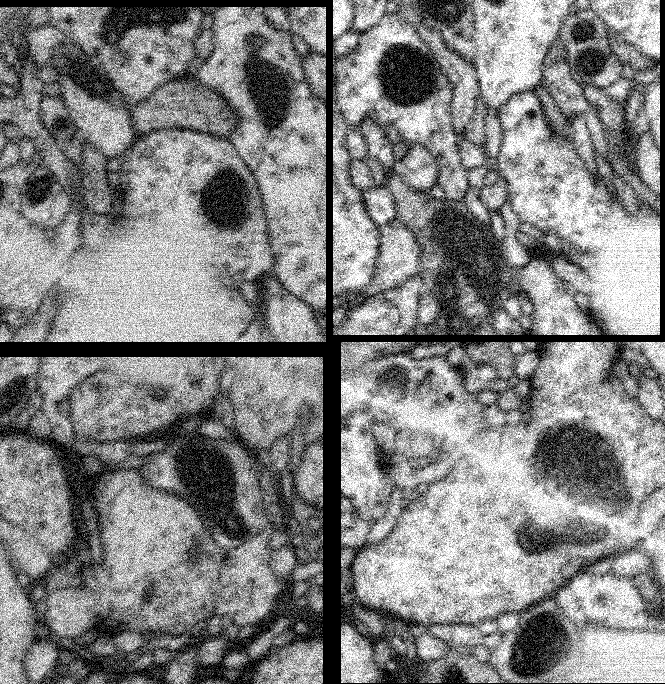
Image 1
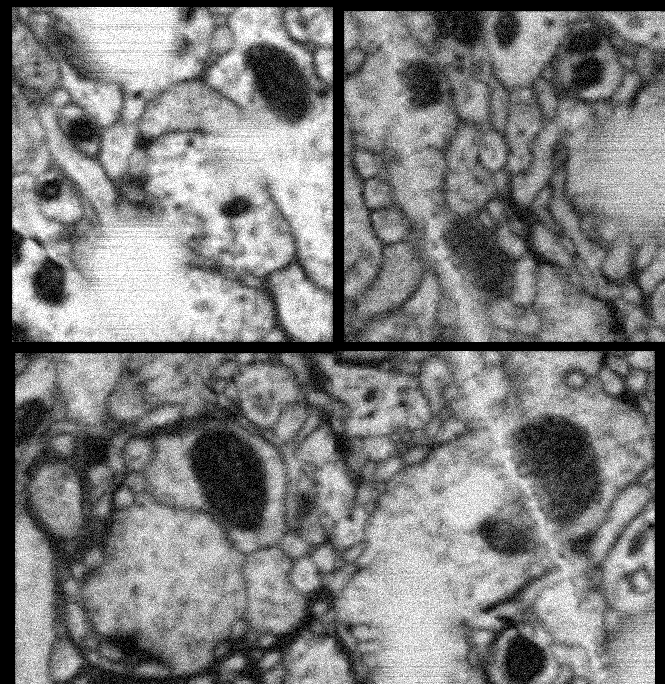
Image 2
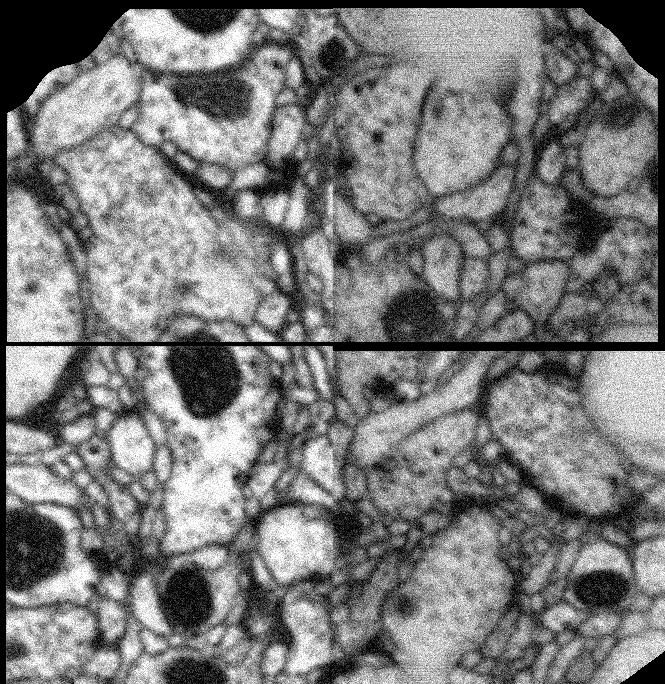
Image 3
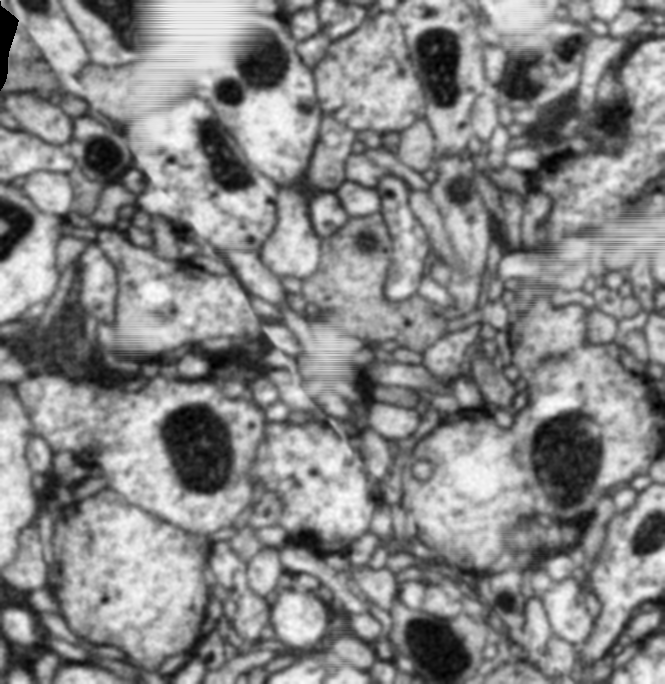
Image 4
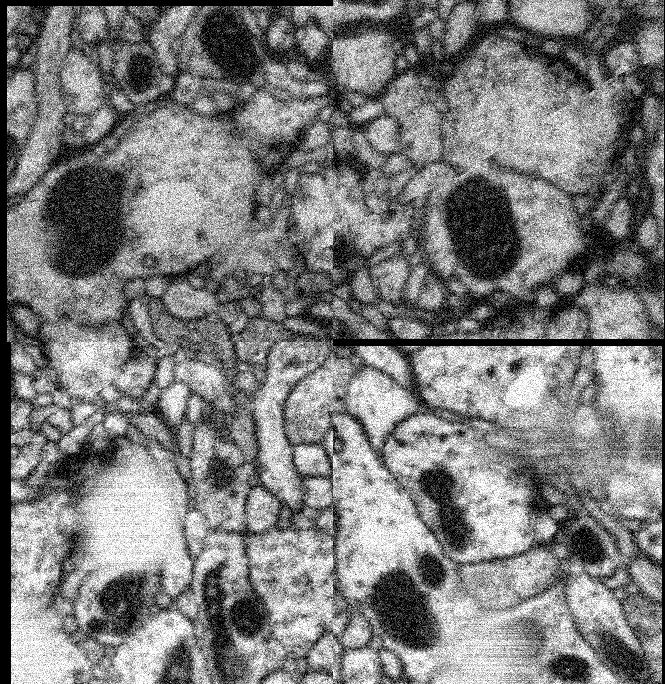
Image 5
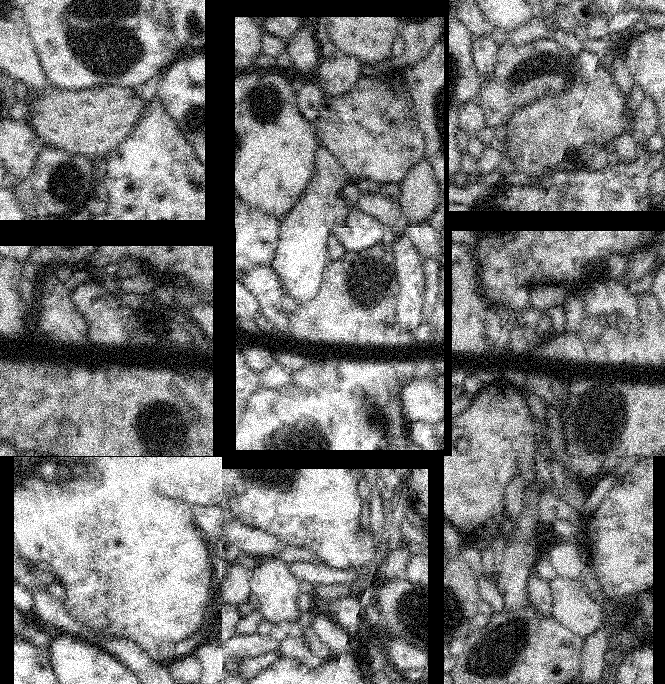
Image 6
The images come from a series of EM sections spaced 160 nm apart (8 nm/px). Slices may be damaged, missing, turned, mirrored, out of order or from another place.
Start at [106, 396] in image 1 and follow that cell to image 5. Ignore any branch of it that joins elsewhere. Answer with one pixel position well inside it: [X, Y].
[517, 373]

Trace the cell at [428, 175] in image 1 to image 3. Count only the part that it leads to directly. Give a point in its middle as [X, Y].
[537, 291]

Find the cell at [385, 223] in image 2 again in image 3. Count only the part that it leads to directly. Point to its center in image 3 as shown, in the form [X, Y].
[442, 254]

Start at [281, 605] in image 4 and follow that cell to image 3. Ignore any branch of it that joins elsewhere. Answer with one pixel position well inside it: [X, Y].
[133, 451]

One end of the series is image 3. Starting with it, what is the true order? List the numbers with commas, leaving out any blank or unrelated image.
3, 6, 4, 5, 2, 1

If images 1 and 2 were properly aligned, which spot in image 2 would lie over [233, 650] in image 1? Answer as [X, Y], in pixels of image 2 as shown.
[262, 657]

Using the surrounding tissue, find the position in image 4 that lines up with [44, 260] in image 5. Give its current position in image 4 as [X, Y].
[604, 427]

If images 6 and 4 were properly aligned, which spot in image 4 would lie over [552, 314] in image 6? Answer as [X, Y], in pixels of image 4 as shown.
[543, 286]

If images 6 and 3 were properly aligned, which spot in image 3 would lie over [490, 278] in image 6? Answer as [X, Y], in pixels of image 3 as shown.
[515, 413]

